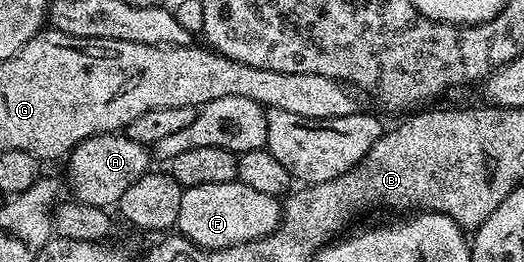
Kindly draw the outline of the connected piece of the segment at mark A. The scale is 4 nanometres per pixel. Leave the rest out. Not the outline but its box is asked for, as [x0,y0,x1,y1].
[66,132,150,209]

